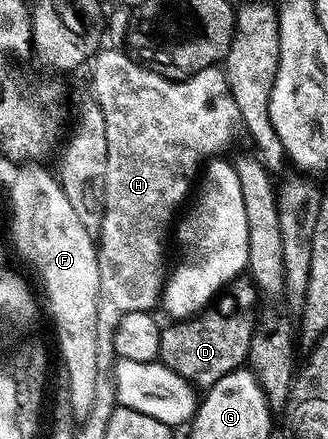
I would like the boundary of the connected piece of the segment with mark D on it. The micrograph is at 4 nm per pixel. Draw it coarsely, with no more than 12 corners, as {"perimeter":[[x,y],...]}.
{"perimeter":[[252,318],[167,323],[158,360],[202,390],[243,367]]}

